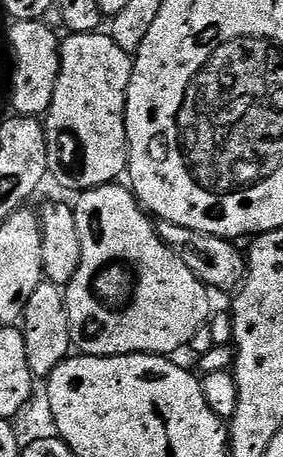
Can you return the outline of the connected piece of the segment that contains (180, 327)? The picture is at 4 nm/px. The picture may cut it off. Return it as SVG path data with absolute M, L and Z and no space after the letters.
M114 183L86 189L75 201L73 214L79 227L81 262L79 271L75 271L63 289L69 336L76 352L87 357L118 357L132 353L173 355L176 349L184 350L191 338L206 328L211 317L211 293L183 259L165 245L157 234L154 218L133 196L132 188L122 185Z

